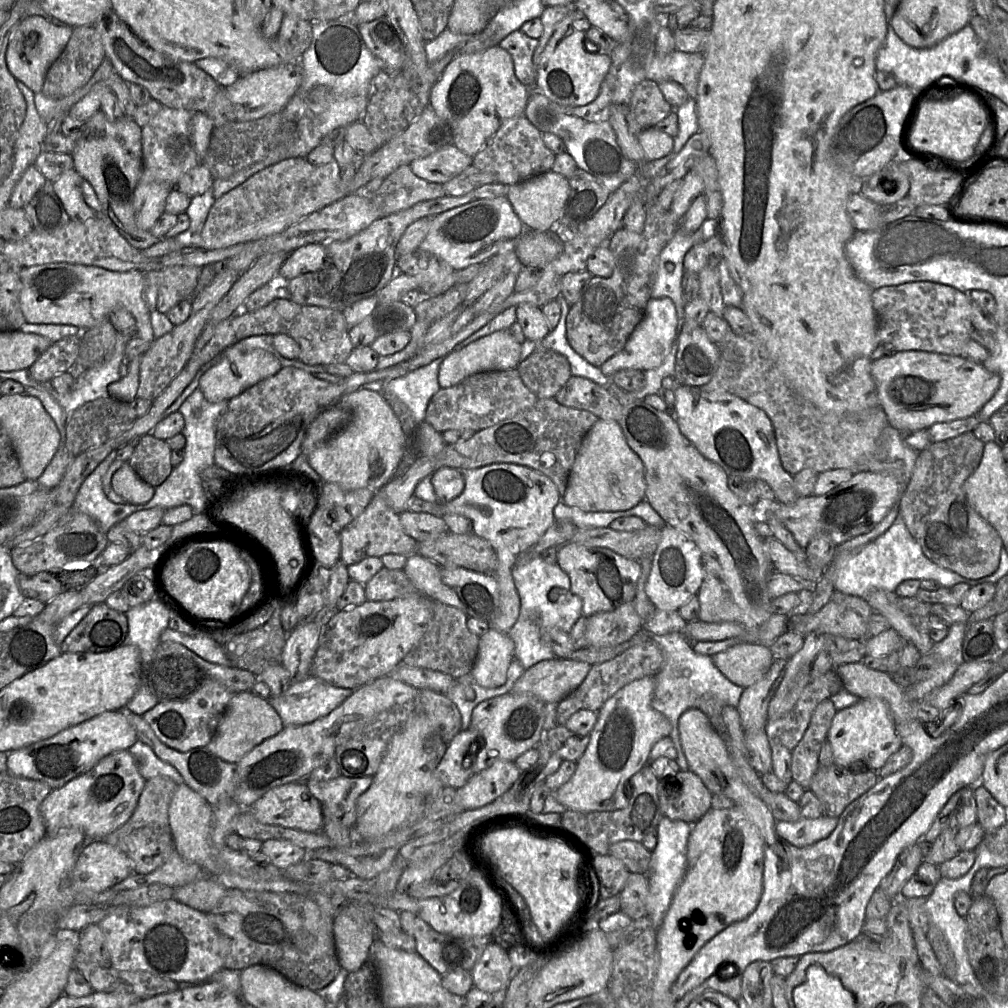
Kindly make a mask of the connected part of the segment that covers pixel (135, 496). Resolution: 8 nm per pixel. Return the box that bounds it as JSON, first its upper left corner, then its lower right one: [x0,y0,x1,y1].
[112,462,155,505]

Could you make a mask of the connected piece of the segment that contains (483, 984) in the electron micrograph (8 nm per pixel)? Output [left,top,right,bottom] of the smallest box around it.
[471,942,513,995]

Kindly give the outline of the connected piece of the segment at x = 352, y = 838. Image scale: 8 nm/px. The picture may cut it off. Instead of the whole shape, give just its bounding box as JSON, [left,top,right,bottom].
[306,775,373,847]

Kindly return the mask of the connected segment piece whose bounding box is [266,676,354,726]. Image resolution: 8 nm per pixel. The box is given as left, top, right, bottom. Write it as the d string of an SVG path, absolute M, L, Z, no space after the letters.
M309 676L303 681L292 682L283 695L266 700L279 714L284 726L297 726L326 716L353 691Z

